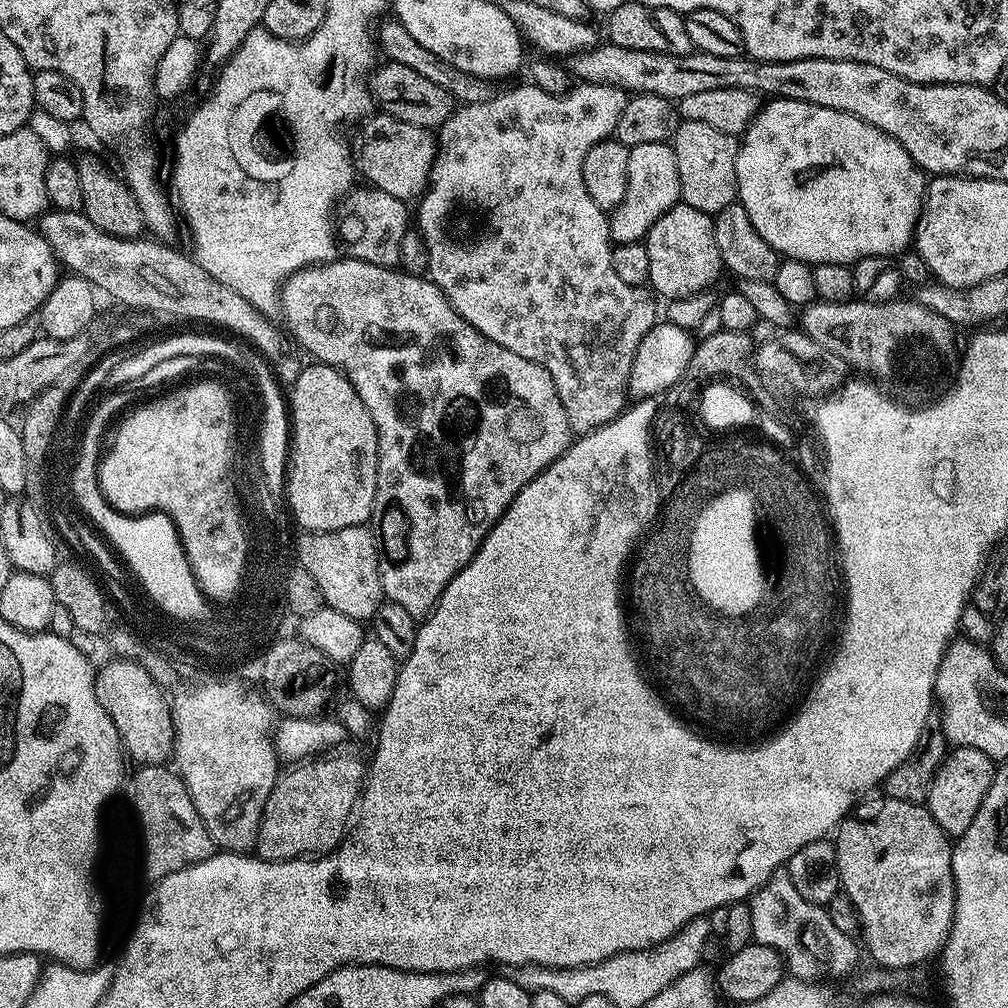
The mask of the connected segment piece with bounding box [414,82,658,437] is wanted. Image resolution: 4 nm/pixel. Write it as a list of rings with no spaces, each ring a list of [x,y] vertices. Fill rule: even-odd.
[[[524,82],[521,88],[512,88],[501,96],[493,95],[486,102],[465,104],[457,107],[452,117],[438,130],[438,147],[436,160],[428,174],[428,185],[419,197],[420,209],[415,209],[414,220],[418,225],[421,238],[426,242],[428,251],[428,271],[432,283],[444,291],[445,298],[454,306],[454,310],[474,330],[478,330],[490,342],[498,342],[498,346],[506,346],[506,350],[514,350],[521,358],[530,358],[530,362],[538,362],[554,378],[554,386],[558,390],[558,398],[562,398],[562,406],[568,415],[568,421],[577,437],[606,426],[612,419],[619,416],[629,403],[630,389],[628,379],[634,366],[634,358],[638,354],[640,343],[652,327],[657,324],[657,297],[647,287],[630,286],[614,274],[612,250],[614,241],[610,227],[610,216],[605,209],[590,198],[586,190],[586,182],[582,178],[582,162],[586,162],[586,154],[598,142],[609,139],[618,126],[618,118],[622,118],[622,110],[626,110],[629,93],[617,88],[614,84],[577,83],[569,87],[561,96],[546,94],[546,90],[538,90],[531,82]]]

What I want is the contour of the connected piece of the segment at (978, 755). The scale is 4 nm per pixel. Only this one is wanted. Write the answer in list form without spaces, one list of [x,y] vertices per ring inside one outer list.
[[[953,747],[945,756],[934,782],[930,786],[930,794],[926,801],[928,813],[942,826],[949,837],[958,838],[974,822],[974,814],[978,814],[978,806],[982,806],[982,798],[990,790],[992,780],[996,777],[997,765],[982,750]]]

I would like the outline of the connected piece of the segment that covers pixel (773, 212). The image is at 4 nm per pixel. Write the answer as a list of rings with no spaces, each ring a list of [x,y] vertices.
[[[769,99],[768,104],[759,109],[752,123],[739,137],[740,149],[738,150],[738,162],[736,163],[736,194],[738,203],[750,214],[750,222],[754,222],[754,230],[770,242],[770,246],[781,257],[790,260],[805,260],[813,266],[818,264],[847,264],[849,266],[867,256],[895,257],[905,251],[913,243],[916,231],[916,222],[920,219],[920,210],[924,193],[926,191],[925,173],[916,164],[912,163],[910,154],[902,150],[890,134],[870,126],[870,122],[862,122],[854,114],[846,114],[842,110],[834,110],[826,106],[814,106],[810,102],[801,100],[777,100]]]

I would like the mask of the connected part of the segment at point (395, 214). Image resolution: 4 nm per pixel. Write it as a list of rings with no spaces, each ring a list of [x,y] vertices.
[[[371,186],[353,187],[337,203],[334,209],[334,232],[344,243],[349,257],[362,262],[370,262],[374,266],[396,268],[400,262],[402,238],[410,231],[410,208],[407,203],[394,194],[386,194]]]

